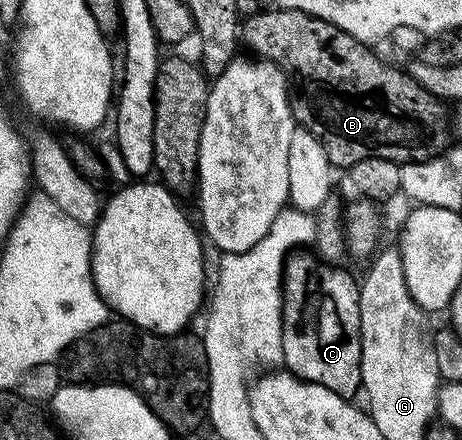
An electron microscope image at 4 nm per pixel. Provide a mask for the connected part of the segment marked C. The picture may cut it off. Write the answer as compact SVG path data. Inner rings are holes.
M300 254L288 259L283 277L283 358L286 371L351 398L361 388L359 284L343 268L307 264Z

